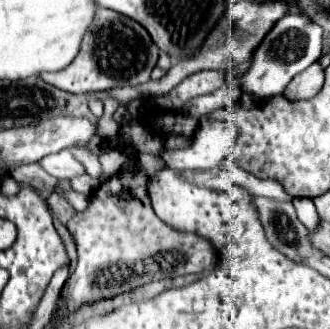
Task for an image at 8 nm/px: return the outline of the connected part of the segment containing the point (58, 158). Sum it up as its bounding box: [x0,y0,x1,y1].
[41,149,83,179]

